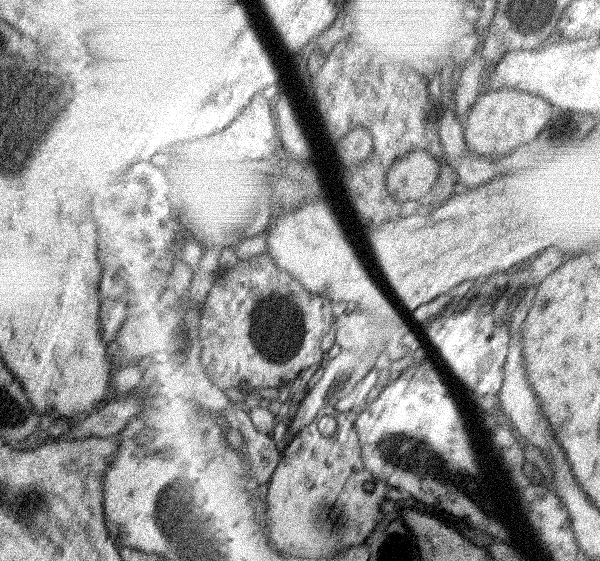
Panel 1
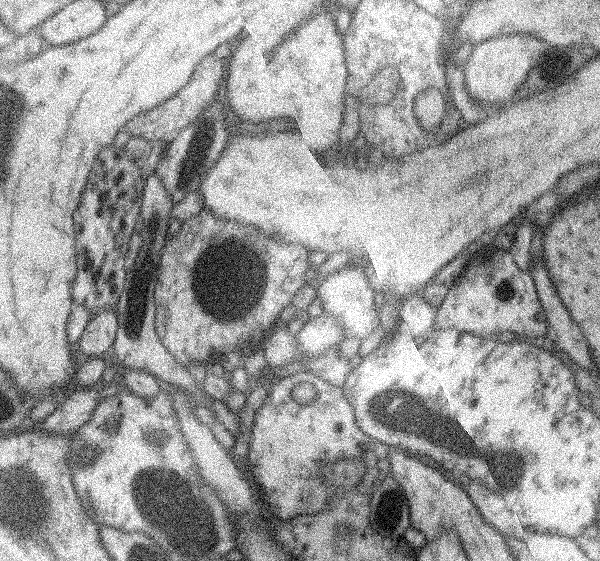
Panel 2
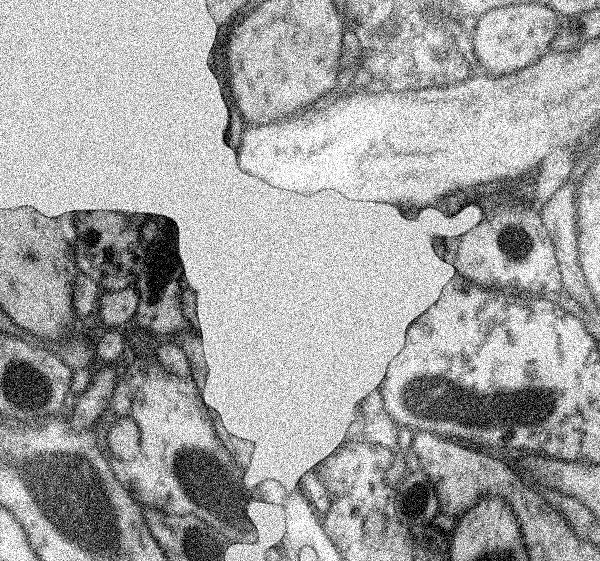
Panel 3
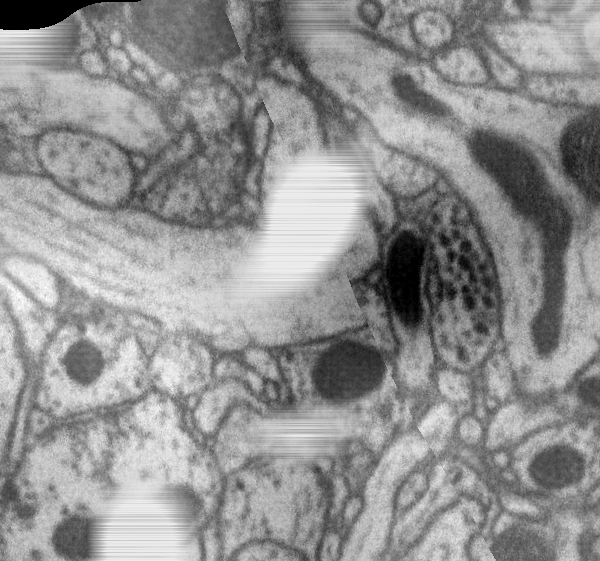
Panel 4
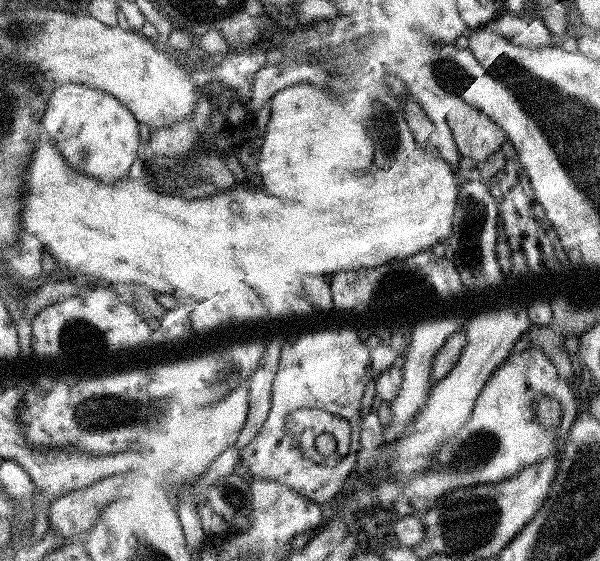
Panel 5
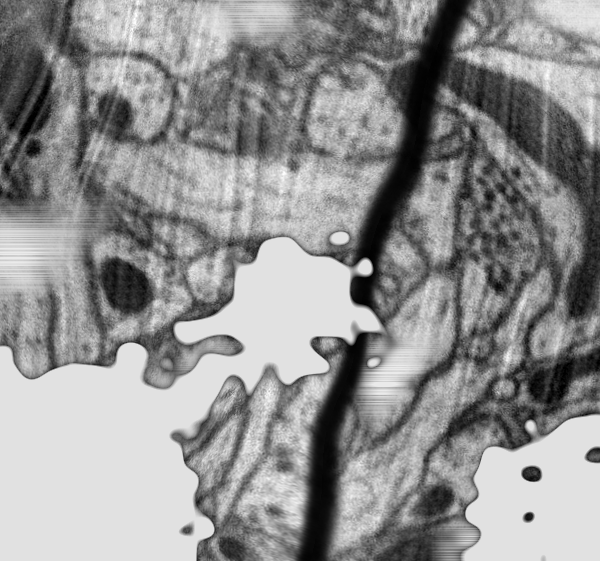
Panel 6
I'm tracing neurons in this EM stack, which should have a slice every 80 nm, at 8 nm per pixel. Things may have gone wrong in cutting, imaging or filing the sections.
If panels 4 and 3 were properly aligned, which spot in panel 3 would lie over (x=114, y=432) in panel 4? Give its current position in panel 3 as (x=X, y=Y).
(x=489, y=311)

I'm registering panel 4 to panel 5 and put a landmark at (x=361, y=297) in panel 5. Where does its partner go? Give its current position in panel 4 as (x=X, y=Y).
(x=316, y=365)

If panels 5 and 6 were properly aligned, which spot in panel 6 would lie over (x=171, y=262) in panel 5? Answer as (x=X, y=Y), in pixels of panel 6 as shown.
(x=209, y=214)

